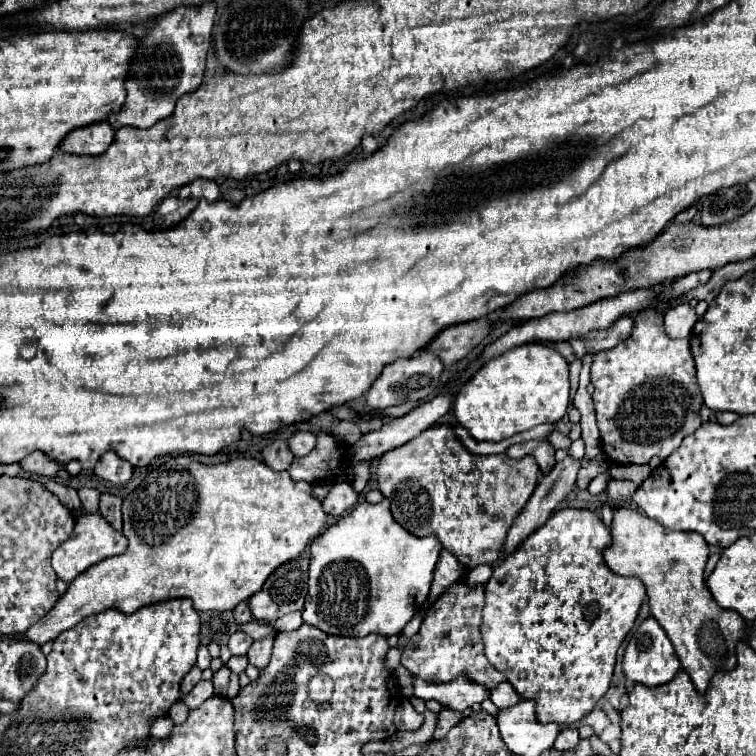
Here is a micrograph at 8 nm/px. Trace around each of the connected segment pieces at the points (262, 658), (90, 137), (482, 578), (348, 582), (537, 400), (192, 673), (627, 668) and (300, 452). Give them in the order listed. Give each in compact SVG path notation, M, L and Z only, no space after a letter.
M273 636L263 638L263 640L259 640L259 642L253 642L253 646L251 646L249 652L247 652L249 664L253 664L253 666L257 666L259 670L263 670L263 668L269 664L271 648L273 648Z
M107 122L101 124L93 124L87 128L77 128L73 130L63 142L61 142L61 150L69 152L69 154L101 154L109 148L109 144L113 142L113 128Z
M477 566L477 568L473 568L471 572L469 572L469 578L467 578L467 582L471 582L471 584L485 584L487 580L489 580L489 576L491 576L491 566Z
M389 500L379 504L359 502L351 512L341 516L311 542L309 592L303 608L303 620L335 636L357 638L367 634L381 634L387 638L399 634L401 628L415 616L417 606L421 608L427 600L439 552L441 544L437 538L417 538L393 520Z
M525 344L485 364L459 392L453 412L475 440L501 442L539 424L559 422L569 408L569 364L551 346Z
M193 666L193 668L187 672L187 676L181 680L181 692L189 692L199 680L201 680L201 670L199 670L197 666Z
M653 616L645 618L641 626L635 630L631 636L625 654L623 654L623 672L627 680L631 682L641 682L645 686L661 686L673 680L673 676L681 670L681 662L673 650L671 640L667 638L665 630L653 620Z
M295 432L295 434L291 434L287 444L295 456L305 456L315 446L315 434L313 432Z

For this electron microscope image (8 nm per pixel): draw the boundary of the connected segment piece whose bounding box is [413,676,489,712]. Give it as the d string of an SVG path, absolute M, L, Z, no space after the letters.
M413 676L413 694L423 700L437 700L439 704L449 706L451 710L465 710L477 702L489 698L489 690L479 684L471 684L467 678L457 678L447 684L433 684Z

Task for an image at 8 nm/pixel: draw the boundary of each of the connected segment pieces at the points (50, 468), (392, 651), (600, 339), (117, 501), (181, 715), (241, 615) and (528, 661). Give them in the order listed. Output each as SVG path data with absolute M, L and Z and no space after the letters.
M33 452L27 458L21 460L23 470L33 472L33 474L43 474L43 476L55 476L61 468L61 464L57 464L55 460L49 460L43 452Z
M390 648L385 658L385 666L393 672L400 665L402 652L399 648Z
M625 316L625 318L617 320L617 324L613 324L613 328L609 328L605 332L593 332L585 340L583 338L571 340L571 346L573 346L575 354L579 358L583 358L585 352L607 350L607 348L613 348L613 346L625 342L631 336L631 332L633 332L633 318Z
M101 494L99 514L101 514L115 530L121 530L121 528L123 528L123 520L121 520L121 498L119 498L119 496Z
M175 702L175 704L169 708L169 712L167 712L167 718L169 718L173 724L181 724L181 722L187 718L187 712L189 712L189 708L187 708L185 704L181 704L181 702Z
M241 602L241 604L237 604L237 608L233 610L233 614L235 614L235 620L237 620L237 624L247 624L247 622L251 622L251 620L253 620L253 616L251 616L251 610L249 610L249 604L247 604L247 602Z
M561 508L561 510L553 512L553 516L543 526L539 526L535 532L531 532L515 548L515 552L507 554L503 560L499 560L499 564L493 568L491 580L485 584L485 608L483 608L483 622L481 622L481 638L483 638L483 644L485 644L485 656L499 672L503 672L505 680L517 690L517 694L521 698L535 700L537 720L541 724L557 722L561 726L569 726L569 724L575 724L581 718L585 718L595 708L595 704L603 698L603 694L609 688L613 668L615 668L615 660L617 660L617 650L619 650L623 638L627 636L627 632L633 628L635 618L637 618L639 608L641 608L641 602L645 598L645 586L643 586L641 580L623 578L623 576L611 572L607 568L607 564L603 562L603 550L607 548L609 542L611 542L611 534L609 534L607 526L591 510Z

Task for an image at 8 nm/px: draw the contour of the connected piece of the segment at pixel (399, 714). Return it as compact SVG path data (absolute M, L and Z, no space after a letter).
M403 702L395 712L395 726L403 732L415 732L423 726L423 714L415 712L409 702Z

